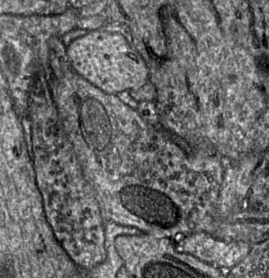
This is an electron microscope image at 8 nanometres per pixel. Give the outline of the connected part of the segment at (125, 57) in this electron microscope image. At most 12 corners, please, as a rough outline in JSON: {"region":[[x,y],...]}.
{"region":[[103,29],[66,46],[71,68],[107,94],[148,81],[127,38]]}

